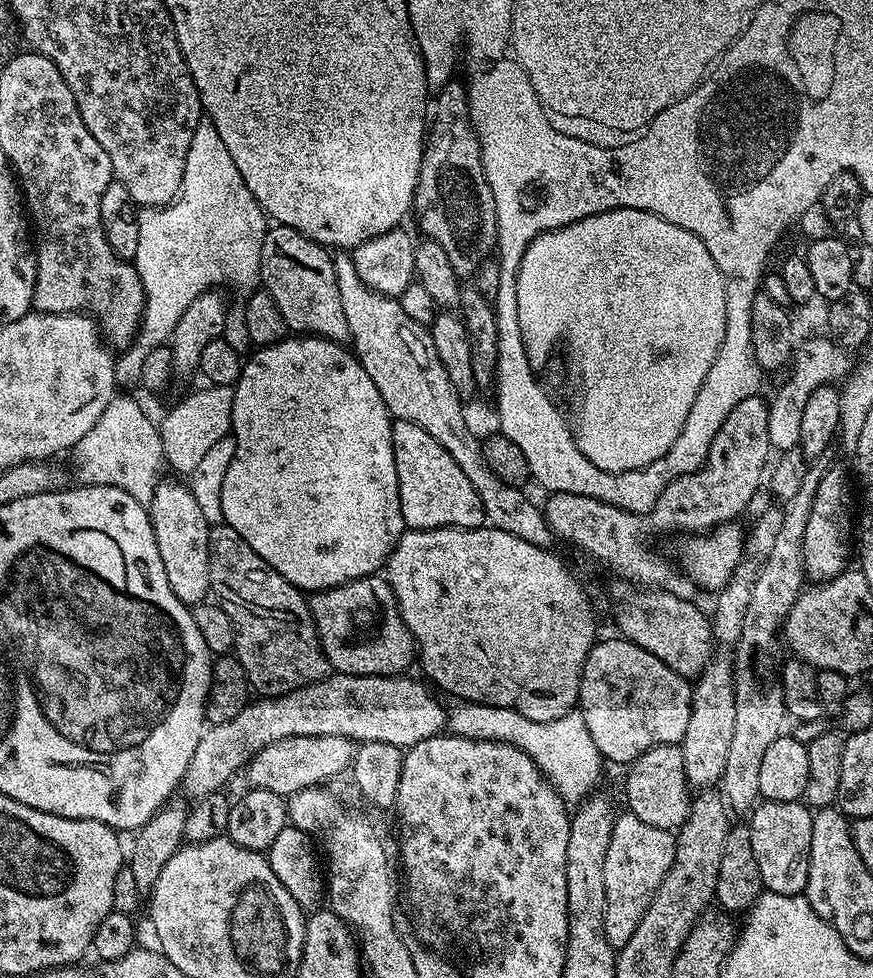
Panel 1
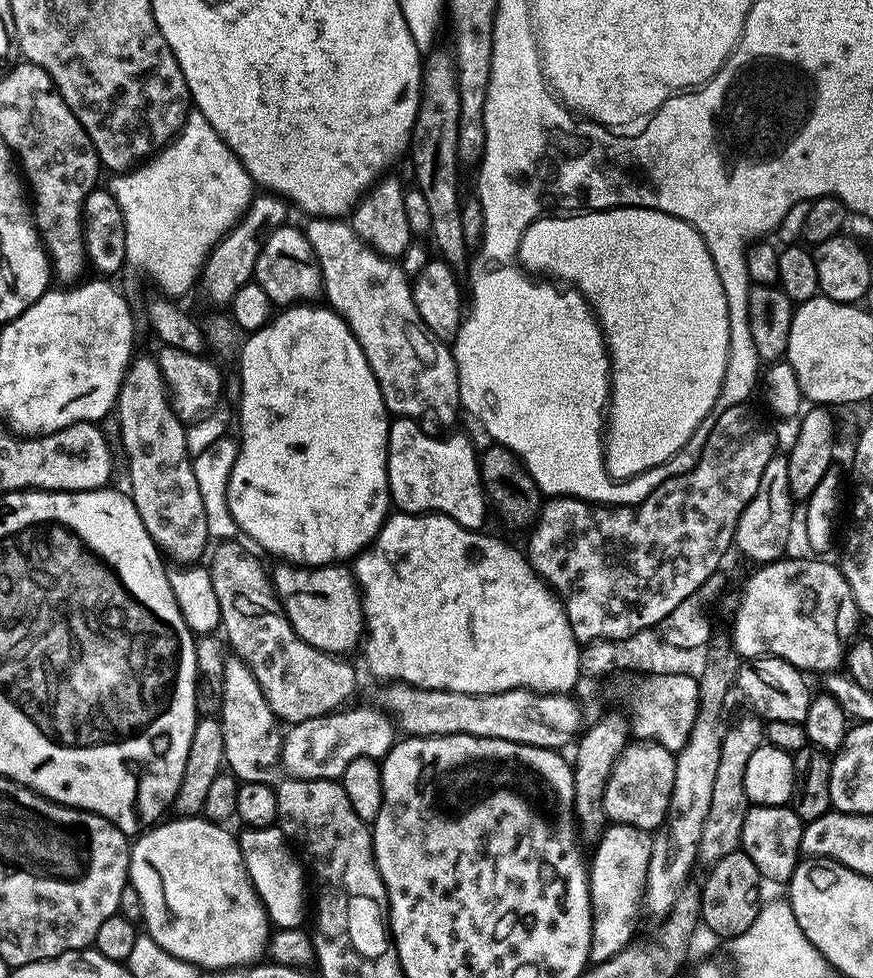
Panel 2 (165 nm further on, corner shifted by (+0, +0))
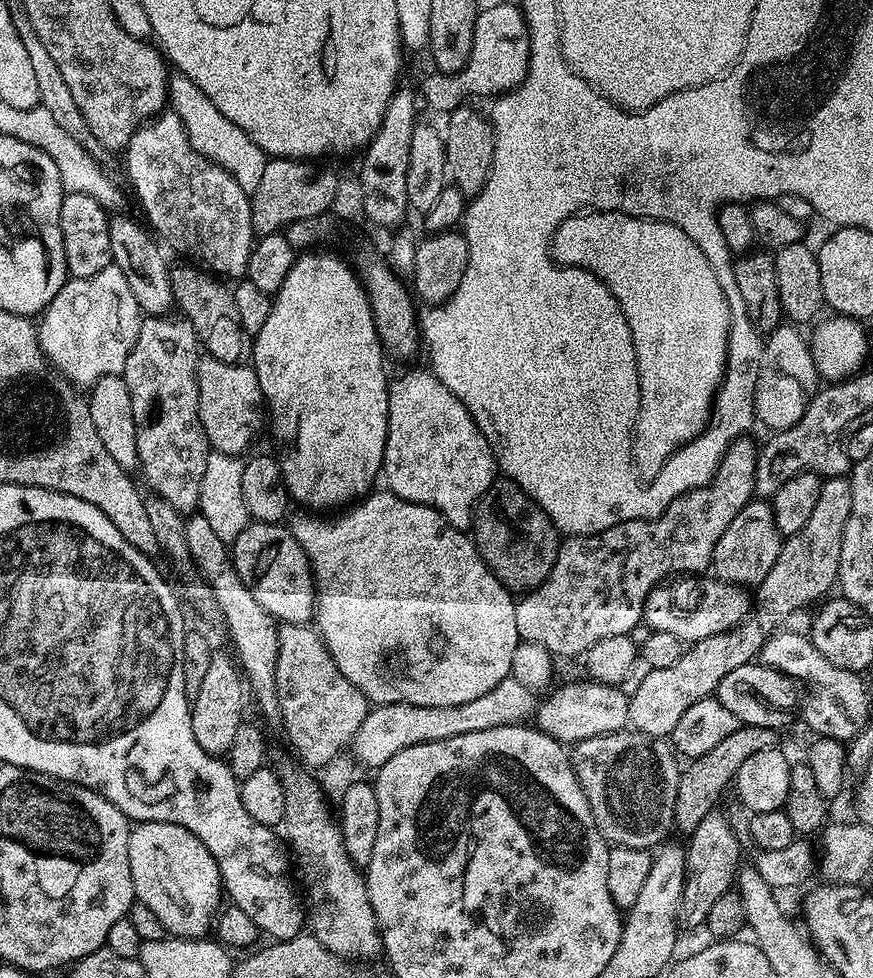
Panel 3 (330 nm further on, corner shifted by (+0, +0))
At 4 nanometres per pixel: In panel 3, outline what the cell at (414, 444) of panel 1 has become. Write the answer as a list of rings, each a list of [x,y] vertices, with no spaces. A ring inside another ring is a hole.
[[[427,367],[412,368],[409,372],[404,372],[401,376],[393,375],[388,386],[388,433],[386,434],[386,446],[384,447],[384,467],[382,469],[383,479],[388,479],[386,484],[387,491],[393,496],[409,500],[415,504],[425,504],[430,506],[436,512],[441,512],[450,524],[461,530],[468,530],[472,527],[472,517],[476,514],[476,504],[482,498],[482,494],[486,494],[486,490],[497,479],[498,465],[496,458],[492,454],[492,446],[488,439],[482,434],[482,430],[478,430],[478,426],[474,422],[474,418],[466,410],[466,406],[462,402],[458,402],[458,398],[441,382],[435,374]]]

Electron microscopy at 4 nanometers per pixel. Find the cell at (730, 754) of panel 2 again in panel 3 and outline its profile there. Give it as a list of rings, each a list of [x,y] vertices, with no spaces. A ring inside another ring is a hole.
[[[717,810],[706,814],[706,818],[698,822],[698,830],[687,837],[684,889],[676,915],[676,923],[681,929],[707,925],[710,906],[714,906],[714,902],[718,902],[718,898],[722,898],[737,879],[737,871],[742,864],[742,847],[731,828],[729,817],[722,812]]]

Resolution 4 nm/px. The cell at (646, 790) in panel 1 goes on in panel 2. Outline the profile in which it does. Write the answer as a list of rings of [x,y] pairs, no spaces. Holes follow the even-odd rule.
[[[632,742],[622,750],[622,754],[614,762],[610,778],[604,790],[604,815],[611,823],[638,826],[642,830],[652,832],[659,828],[666,818],[670,806],[670,794],[674,790],[674,753],[655,742]]]

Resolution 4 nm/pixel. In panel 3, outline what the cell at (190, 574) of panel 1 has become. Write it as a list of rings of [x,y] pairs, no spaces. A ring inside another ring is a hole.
[[[145,315],[140,321],[138,338],[126,358],[122,373],[130,390],[130,406],[133,410],[138,448],[138,472],[144,475],[155,495],[161,496],[174,510],[181,514],[192,514],[200,507],[202,474],[206,474],[206,458],[210,451],[208,439],[198,418],[198,384],[196,382],[196,362],[198,341],[190,324],[184,318],[171,320],[171,315]]]

